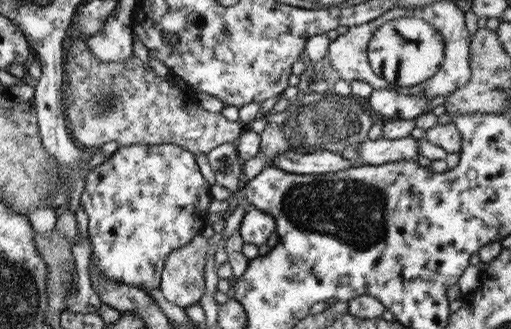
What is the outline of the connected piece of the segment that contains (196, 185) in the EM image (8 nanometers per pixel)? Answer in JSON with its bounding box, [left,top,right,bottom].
[76,143,211,290]

